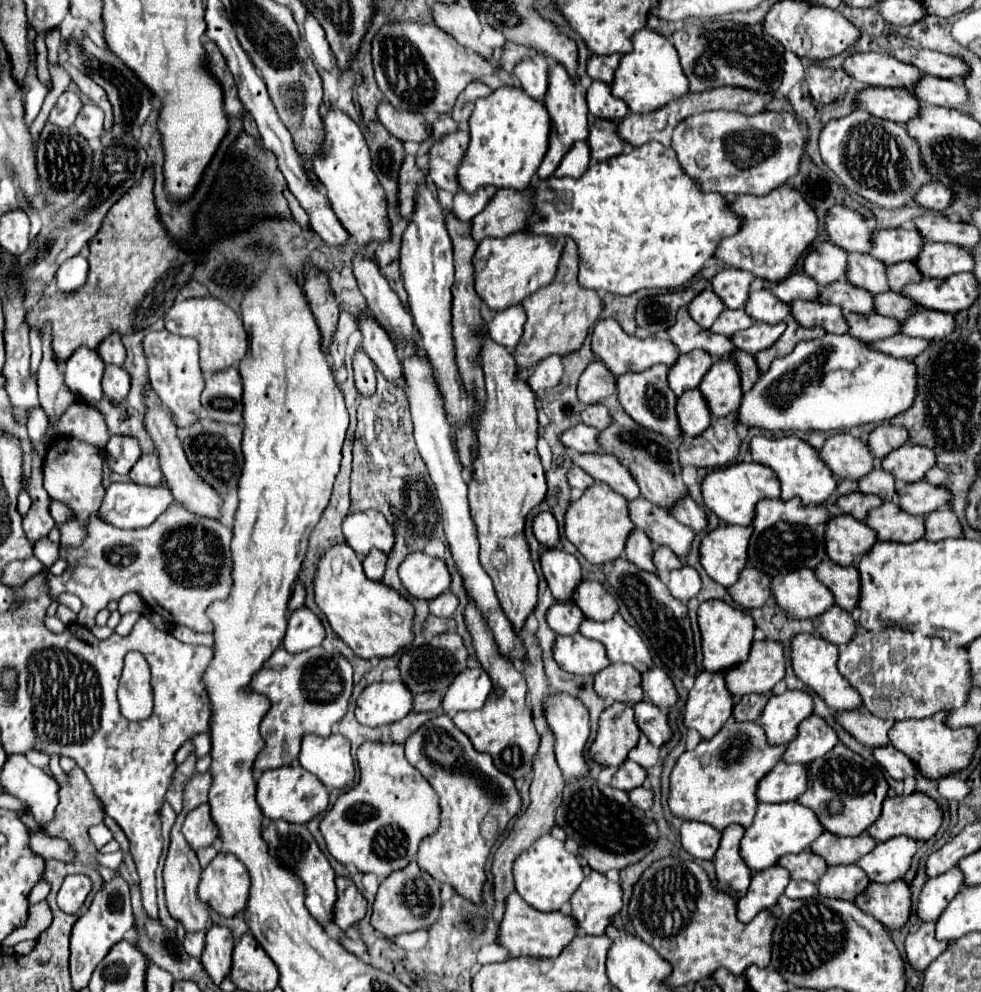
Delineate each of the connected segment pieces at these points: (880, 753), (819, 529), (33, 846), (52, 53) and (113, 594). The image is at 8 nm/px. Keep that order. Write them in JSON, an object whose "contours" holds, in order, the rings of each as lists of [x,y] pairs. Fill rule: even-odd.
{"contours":[[[[893,745],[875,747],[873,757],[893,779],[903,779],[905,775],[917,773],[913,763],[909,763],[909,759],[905,759],[905,755],[901,755],[901,751],[897,751]]],[[[761,499],[753,517],[753,533],[747,549],[747,565],[767,577],[785,575],[801,567],[817,567],[825,557],[825,523],[831,519],[823,505],[801,507],[799,499]]],[[[41,831],[29,835],[29,849],[43,859],[65,859],[65,855],[69,855],[69,847],[65,847],[65,843],[59,843],[59,839],[47,839]]],[[[49,31],[49,35],[45,35],[45,45],[49,51],[49,63],[57,65],[57,57],[59,57],[59,49],[61,49],[61,35],[59,31]]],[[[173,501],[155,523],[141,529],[117,529],[91,515],[83,547],[63,547],[61,557],[73,563],[63,575],[47,575],[51,601],[63,593],[73,593],[83,601],[77,623],[87,629],[96,625],[95,615],[109,601],[119,601],[125,593],[139,593],[153,609],[163,613],[169,623],[185,625],[199,633],[213,633],[207,607],[213,601],[227,599],[233,589],[233,557],[229,551],[231,529],[217,519],[199,519],[183,503]],[[207,533],[207,541],[205,541]],[[131,547],[133,551],[123,551]],[[207,551],[207,557],[201,557]]]]}

